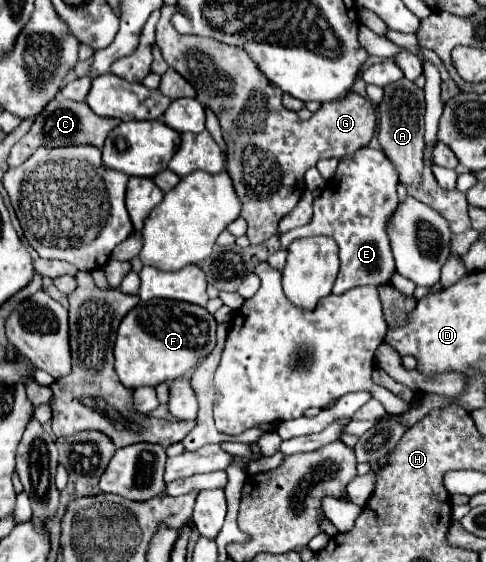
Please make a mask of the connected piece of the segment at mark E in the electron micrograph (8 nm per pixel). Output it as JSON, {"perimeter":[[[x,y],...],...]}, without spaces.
{"perimeter":[[[361,149],[355,155],[341,159],[337,173],[327,181],[325,189],[313,203],[313,219],[281,235],[283,249],[299,237],[327,235],[339,245],[341,269],[333,285],[333,293],[345,293],[359,285],[391,285],[395,275],[395,261],[391,255],[391,243],[387,235],[387,219],[395,213],[397,199],[397,173],[383,151]]]}

